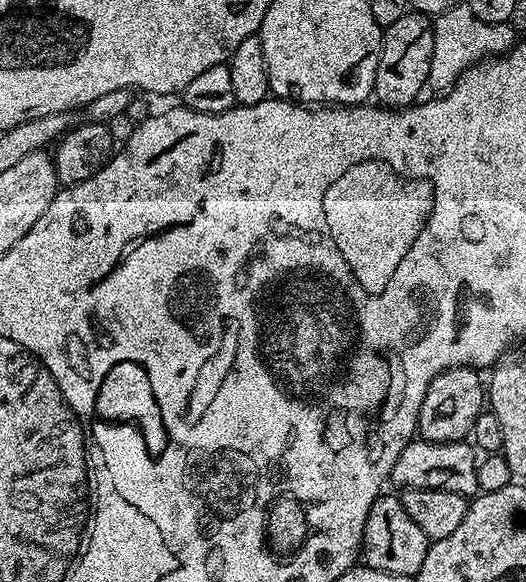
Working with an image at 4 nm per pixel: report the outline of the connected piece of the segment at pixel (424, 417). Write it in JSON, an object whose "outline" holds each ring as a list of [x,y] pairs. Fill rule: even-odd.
{"outline":[[[451,368],[443,372],[426,390],[426,398],[422,398],[422,410],[418,414],[418,436],[421,440],[429,440],[435,444],[449,444],[455,440],[463,441],[471,437],[472,427],[478,418],[478,414],[486,408],[486,384],[482,379],[481,373],[475,368]]]}

